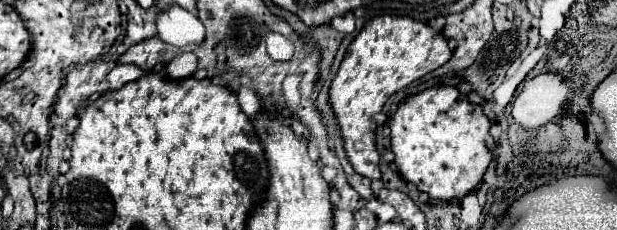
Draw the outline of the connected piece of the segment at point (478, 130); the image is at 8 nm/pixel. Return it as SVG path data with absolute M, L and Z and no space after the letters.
M437 85L407 97L389 119L391 149L401 177L431 199L461 199L483 179L493 159L495 141L489 135L491 121L479 105L467 101L455 87Z

